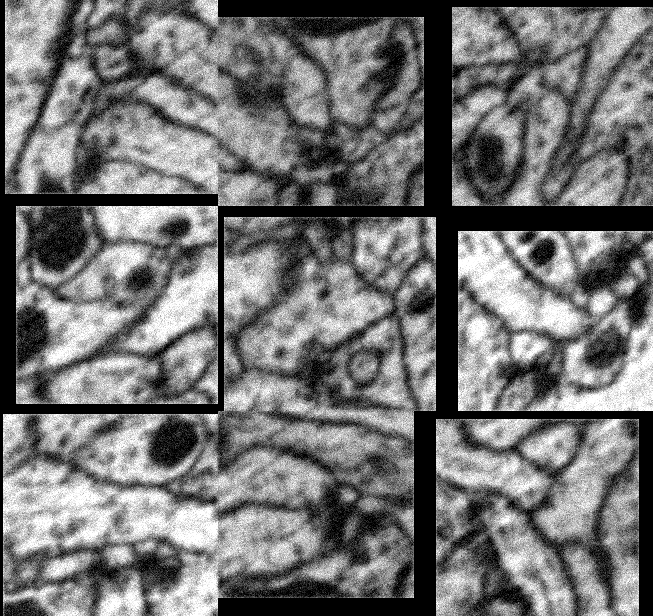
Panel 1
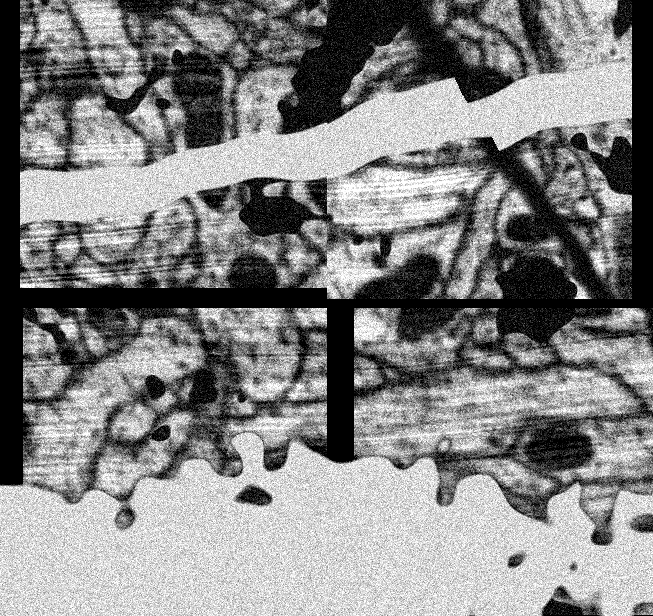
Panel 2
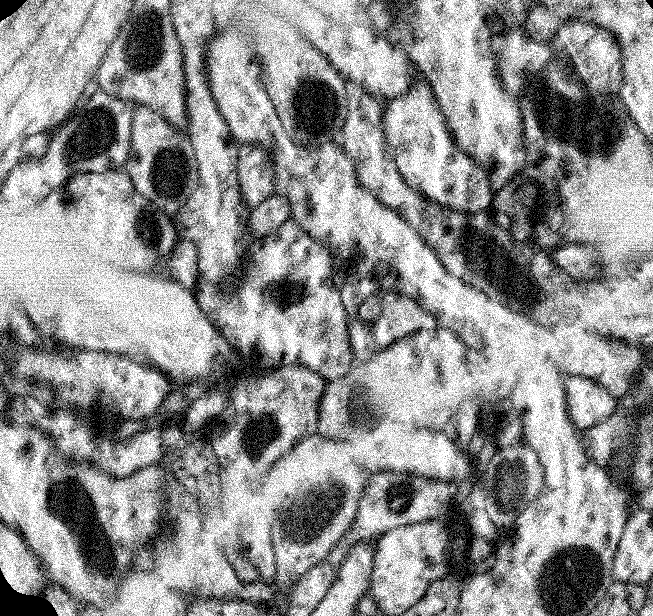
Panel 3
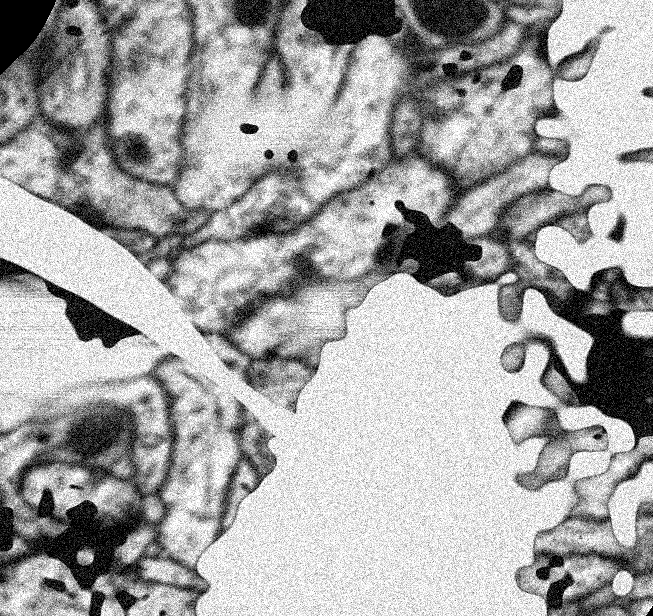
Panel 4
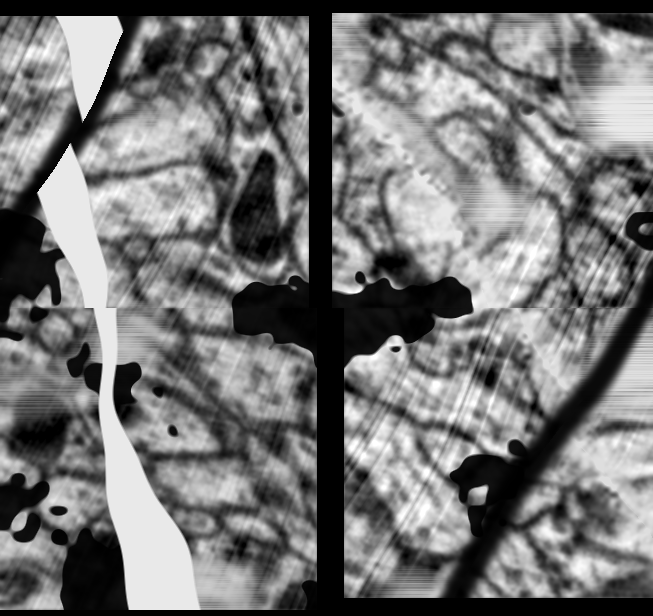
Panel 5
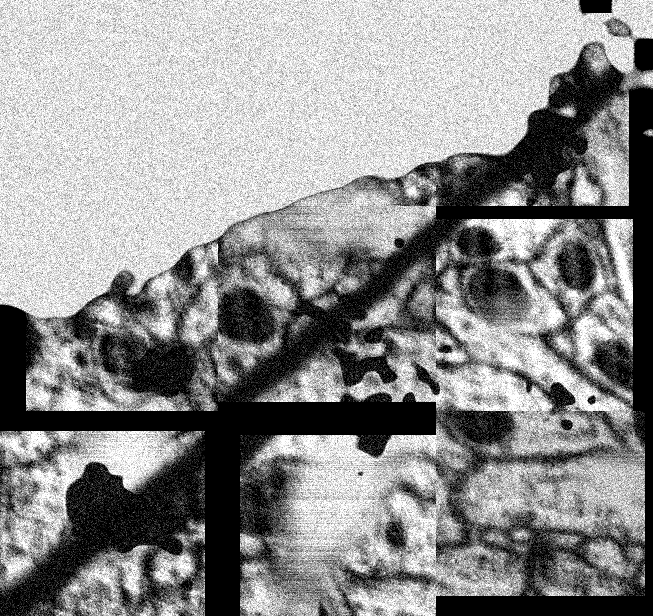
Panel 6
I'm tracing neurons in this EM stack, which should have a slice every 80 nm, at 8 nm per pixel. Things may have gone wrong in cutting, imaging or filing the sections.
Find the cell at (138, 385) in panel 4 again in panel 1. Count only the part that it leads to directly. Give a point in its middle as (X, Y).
(539, 247)

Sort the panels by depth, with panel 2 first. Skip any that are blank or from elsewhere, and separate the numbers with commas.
2, 6, 3, 1, 5, 4

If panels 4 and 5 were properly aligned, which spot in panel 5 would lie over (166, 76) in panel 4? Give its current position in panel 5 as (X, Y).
(55, 65)

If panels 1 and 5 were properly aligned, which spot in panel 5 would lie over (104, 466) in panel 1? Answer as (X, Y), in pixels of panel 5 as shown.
(218, 436)

